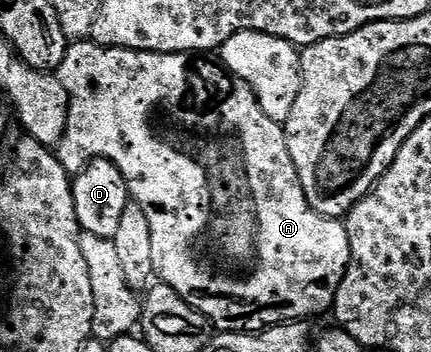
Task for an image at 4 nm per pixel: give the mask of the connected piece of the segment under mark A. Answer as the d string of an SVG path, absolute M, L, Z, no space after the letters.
M89 38L71 43L69 47L67 47L64 62L56 70L57 78L64 86L64 90L68 90L68 98L70 99L68 126L64 130L62 141L56 146L58 161L62 163L64 170L71 174L81 172L90 161L100 158L111 160L111 162L119 168L120 174L123 175L124 182L127 183L129 199L142 207L144 210L144 218L148 218L148 230L152 230L152 266L154 267L155 277L157 277L161 283L167 284L172 290L176 290L176 294L180 294L180 298L184 298L184 302L188 302L188 306L192 306L197 312L204 314L204 318L208 318L211 325L213 325L219 333L244 332L253 334L255 332L265 332L267 328L276 328L279 324L306 322L309 321L309 316L318 316L321 312L329 313L334 307L336 290L340 290L340 282L348 270L348 262L350 261L350 243L348 242L345 223L343 223L341 219L332 216L321 216L316 210L312 210L312 206L308 206L308 202L304 198L304 190L298 181L296 166L292 162L292 154L288 154L285 127L276 122L272 122L272 118L268 118L268 114L264 114L264 110L260 110L260 102L256 98L256 94L248 86L248 82L244 82L238 76L233 76L233 74L226 69L225 64L219 62L217 59L214 59L215 61L210 59L214 58L207 58L205 55L191 54L189 52L136 52L132 48L106 48L103 44L96 44Z

